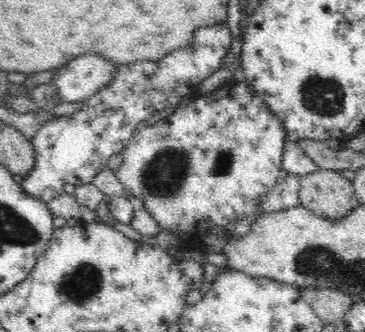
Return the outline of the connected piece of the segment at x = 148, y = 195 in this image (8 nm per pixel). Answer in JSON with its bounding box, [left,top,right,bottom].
[113,78,288,250]

